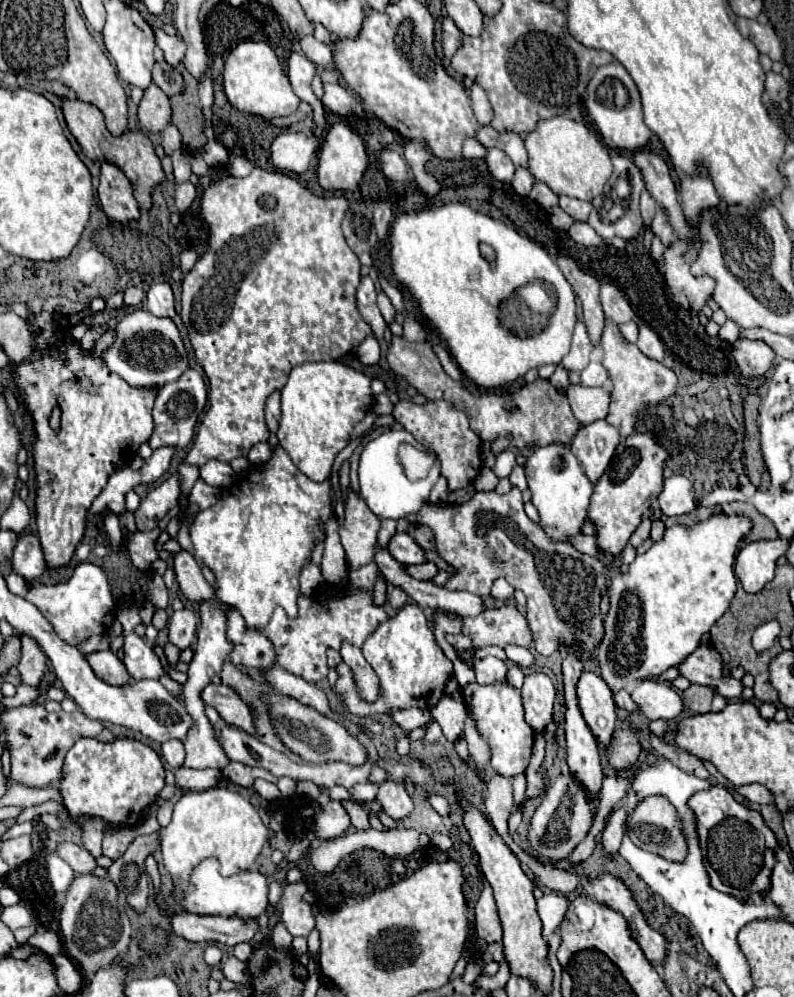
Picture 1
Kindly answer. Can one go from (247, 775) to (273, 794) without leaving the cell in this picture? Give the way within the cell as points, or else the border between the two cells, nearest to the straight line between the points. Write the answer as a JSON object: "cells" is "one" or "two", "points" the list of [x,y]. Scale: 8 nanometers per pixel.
{"cells":"two","points":[[251,789],[253,783],[256,781],[256,778],[263,778],[264,780],[276,783]]}

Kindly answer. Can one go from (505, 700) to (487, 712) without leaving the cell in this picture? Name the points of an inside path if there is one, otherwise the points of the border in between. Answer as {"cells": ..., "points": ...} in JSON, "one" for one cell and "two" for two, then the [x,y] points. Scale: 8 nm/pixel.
{"cells":"one","points":[[506,716]]}

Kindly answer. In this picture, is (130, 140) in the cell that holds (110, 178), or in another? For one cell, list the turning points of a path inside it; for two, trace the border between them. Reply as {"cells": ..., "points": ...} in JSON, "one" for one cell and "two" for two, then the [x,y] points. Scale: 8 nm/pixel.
{"cells":"two","points":[[102,162],[114,164],[128,177],[133,186],[134,198],[138,201],[141,211]]}

